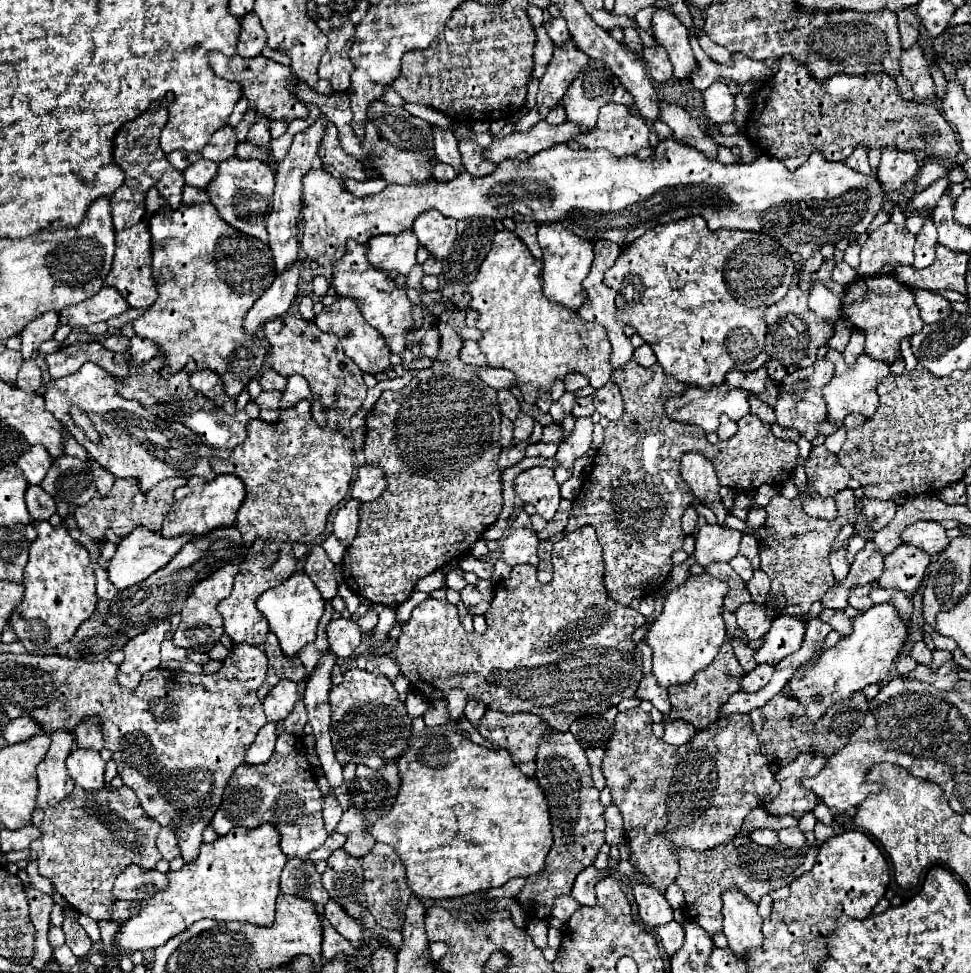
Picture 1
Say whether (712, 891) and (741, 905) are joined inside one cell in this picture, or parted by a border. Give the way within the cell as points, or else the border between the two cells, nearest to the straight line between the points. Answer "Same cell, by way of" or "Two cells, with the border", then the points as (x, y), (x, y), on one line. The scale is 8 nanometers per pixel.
Two cells, with the border (723, 930), (722, 895), (725, 890), (737, 887), (746, 897), (749, 897), (758, 904)

